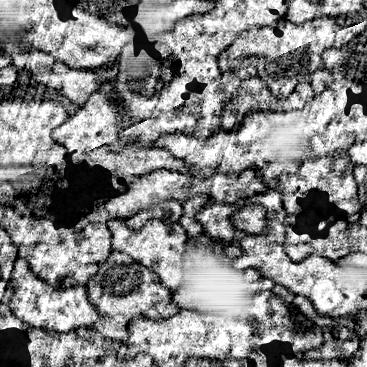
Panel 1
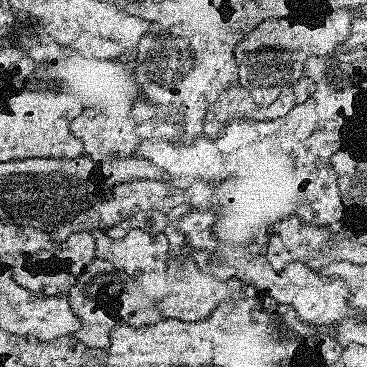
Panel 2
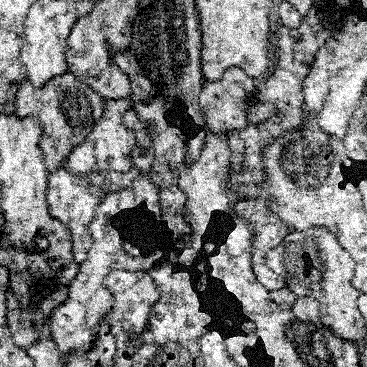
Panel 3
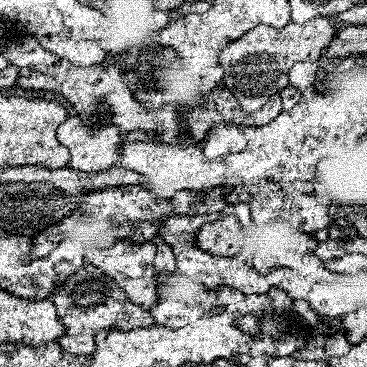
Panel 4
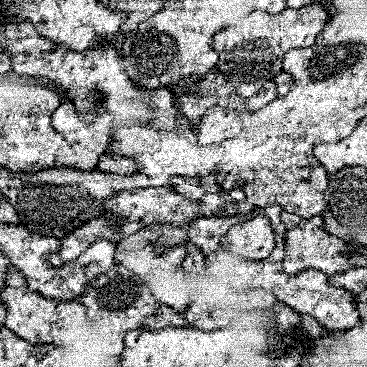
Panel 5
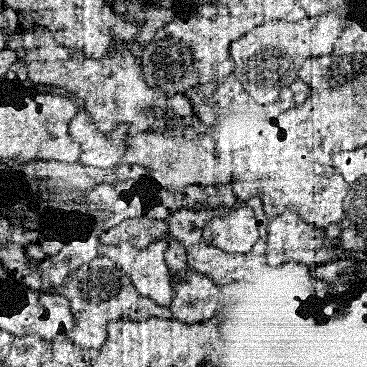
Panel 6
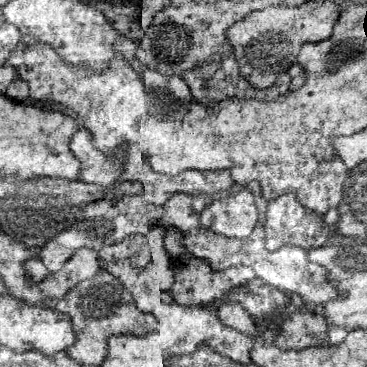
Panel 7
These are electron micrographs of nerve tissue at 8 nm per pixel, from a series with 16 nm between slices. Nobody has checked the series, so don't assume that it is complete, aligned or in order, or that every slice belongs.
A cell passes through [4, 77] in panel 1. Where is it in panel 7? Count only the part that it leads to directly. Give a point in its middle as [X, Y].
[18, 90]

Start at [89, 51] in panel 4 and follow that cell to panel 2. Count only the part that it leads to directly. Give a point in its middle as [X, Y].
[100, 32]

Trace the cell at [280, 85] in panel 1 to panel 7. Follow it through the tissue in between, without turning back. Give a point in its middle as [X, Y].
[267, 42]

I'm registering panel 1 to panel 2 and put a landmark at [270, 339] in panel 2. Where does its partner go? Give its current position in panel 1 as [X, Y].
[287, 331]

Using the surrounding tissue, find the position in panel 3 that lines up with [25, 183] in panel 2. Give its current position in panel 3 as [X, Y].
[176, 25]

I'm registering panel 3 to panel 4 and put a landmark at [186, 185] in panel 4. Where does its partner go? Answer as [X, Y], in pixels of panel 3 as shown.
[190, 199]

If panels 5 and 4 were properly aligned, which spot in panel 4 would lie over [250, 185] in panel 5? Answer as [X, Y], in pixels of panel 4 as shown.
[255, 200]

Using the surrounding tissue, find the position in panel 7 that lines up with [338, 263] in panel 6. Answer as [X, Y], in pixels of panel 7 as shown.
[337, 247]

